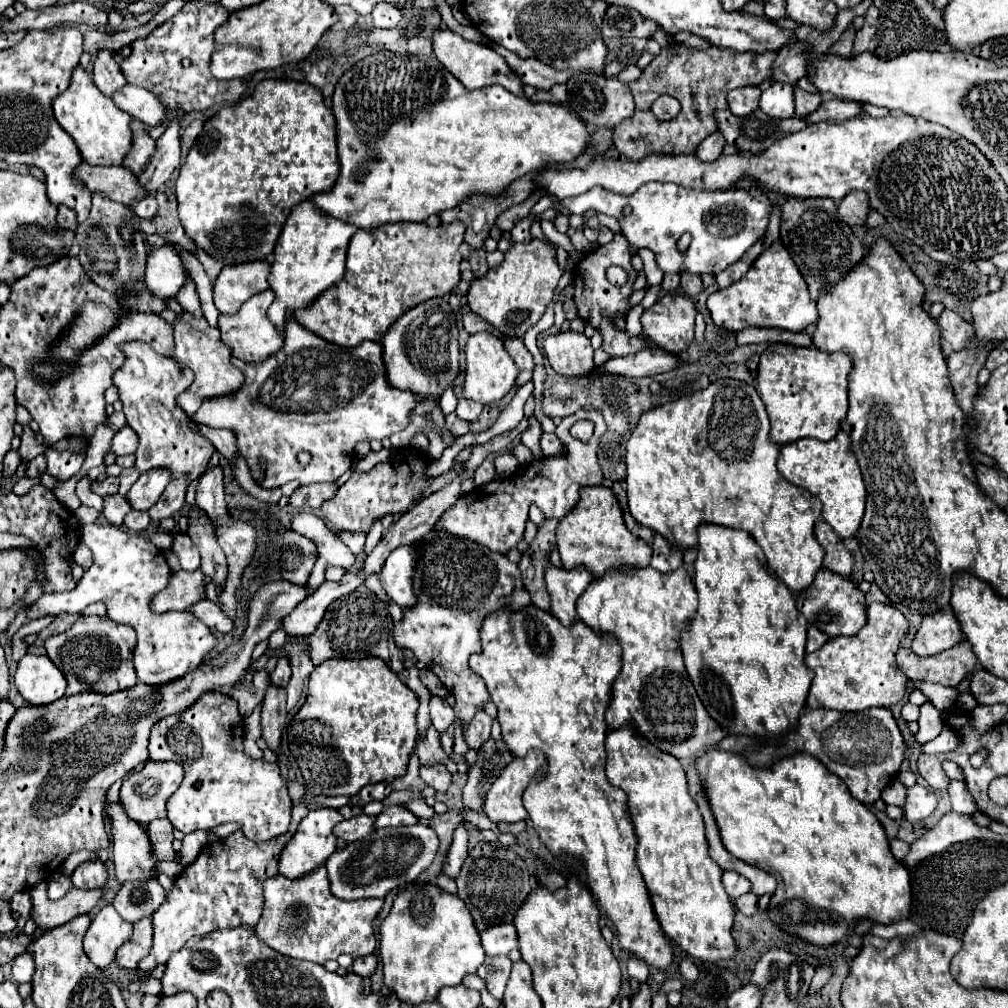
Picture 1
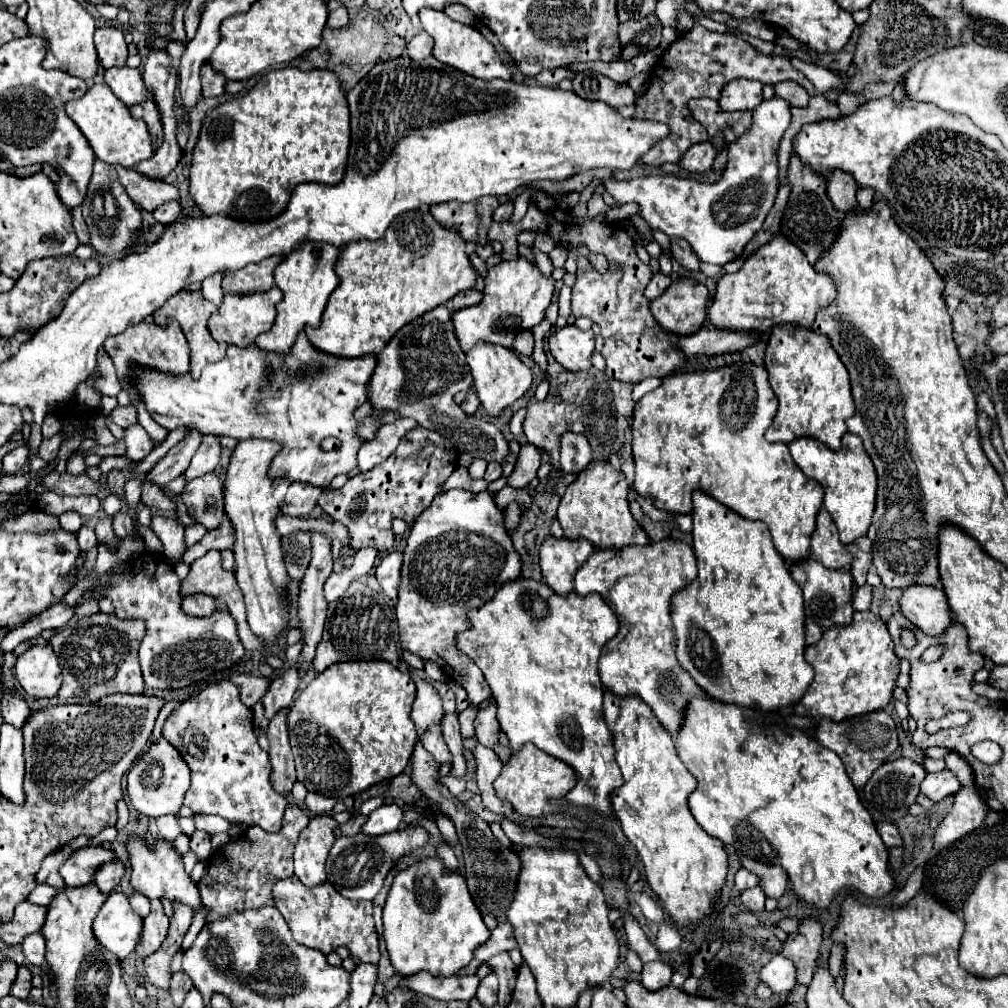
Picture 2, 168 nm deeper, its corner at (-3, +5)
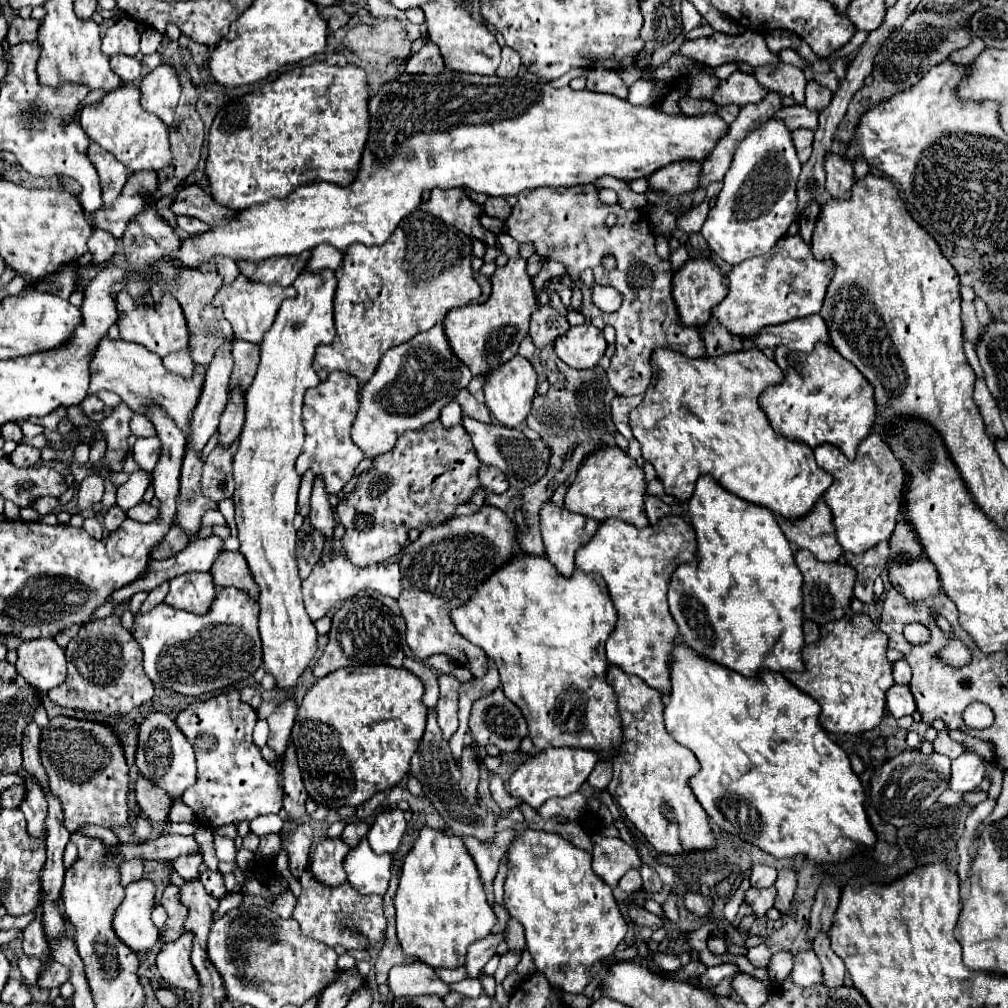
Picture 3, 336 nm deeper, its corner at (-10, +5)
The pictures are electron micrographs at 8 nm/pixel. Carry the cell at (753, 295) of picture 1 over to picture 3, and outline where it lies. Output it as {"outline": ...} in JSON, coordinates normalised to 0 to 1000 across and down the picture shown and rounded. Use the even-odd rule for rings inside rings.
{"outline":[[[779,234],[775,236],[771,242],[769,242],[769,248],[765,248],[765,252],[761,256],[745,256],[741,260],[735,260],[733,264],[729,264],[723,272],[723,292],[719,294],[717,300],[713,300],[709,306],[707,306],[707,313],[725,329],[725,331],[731,331],[731,333],[737,333],[737,335],[745,335],[745,331],[753,331],[755,325],[759,323],[771,323],[771,321],[779,321],[783,317],[789,317],[789,315],[799,315],[799,313],[805,313],[809,310],[814,308],[814,302],[816,302],[816,296],[818,296],[818,288],[824,280],[824,260],[813,260],[807,256],[803,244],[797,240],[797,236],[791,234]],[[779,252],[781,256],[787,258],[787,272],[785,272],[785,266],[779,268],[777,262],[773,260],[779,260]],[[779,272],[785,272],[781,278],[777,278]],[[779,282],[779,284],[777,284]],[[785,282],[785,284],[783,284]],[[783,284],[783,286],[781,286]]]}

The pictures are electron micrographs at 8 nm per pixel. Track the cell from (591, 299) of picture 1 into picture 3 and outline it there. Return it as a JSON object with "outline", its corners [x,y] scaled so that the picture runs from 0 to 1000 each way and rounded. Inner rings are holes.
{"outline":[[[590,183],[586,185],[568,185],[563,188],[549,188],[549,187],[535,187],[535,188],[523,188],[515,194],[513,202],[507,208],[507,214],[503,218],[491,218],[483,212],[477,212],[477,222],[487,228],[489,232],[495,230],[503,230],[505,234],[509,234],[513,240],[521,240],[521,242],[529,242],[531,250],[537,256],[549,256],[553,260],[557,260],[563,266],[563,272],[566,274],[566,278],[572,282],[572,286],[578,290],[578,313],[580,315],[590,315],[596,313],[604,323],[608,323],[612,327],[612,337],[610,337],[610,353],[606,355],[606,363],[602,367],[602,375],[606,385],[614,391],[614,393],[630,393],[630,391],[638,391],[642,387],[642,383],[646,381],[646,373],[648,373],[648,365],[644,361],[644,353],[650,345],[666,345],[676,349],[678,353],[686,353],[686,355],[697,355],[699,353],[699,341],[697,341],[697,333],[693,329],[693,325],[686,325],[680,323],[674,317],[672,306],[670,306],[670,298],[666,294],[666,276],[668,276],[668,266],[664,258],[658,258],[652,254],[650,250],[650,234],[646,232],[646,222],[642,218],[642,212],[638,208],[620,208],[614,202],[604,204],[600,200],[594,198],[594,187]],[[610,212],[612,220],[608,224],[602,224],[602,214]],[[600,254],[608,254],[612,256],[612,264],[604,270],[598,266],[598,256]],[[586,266],[590,270],[590,280],[596,284],[608,284],[610,288],[616,290],[618,294],[618,302],[612,310],[596,310],[594,306],[588,304],[586,300],[586,286],[582,286],[576,278],[574,272]]]}

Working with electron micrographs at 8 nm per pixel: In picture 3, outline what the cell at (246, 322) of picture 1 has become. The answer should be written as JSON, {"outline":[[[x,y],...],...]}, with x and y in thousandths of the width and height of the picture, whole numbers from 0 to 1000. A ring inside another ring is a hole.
{"outline":[[[237,272],[227,284],[223,284],[219,288],[219,292],[215,294],[215,302],[221,304],[221,312],[223,315],[229,319],[231,323],[231,331],[237,337],[245,337],[245,339],[259,339],[261,331],[269,325],[277,304],[283,296],[291,296],[295,290],[291,284],[277,284],[277,282],[261,282],[261,280],[251,280],[245,274]]]}

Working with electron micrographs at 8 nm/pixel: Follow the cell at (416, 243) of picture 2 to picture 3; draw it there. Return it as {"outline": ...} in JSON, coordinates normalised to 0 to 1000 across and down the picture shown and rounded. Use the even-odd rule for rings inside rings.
{"outline":[[[412,208],[404,214],[404,238],[398,226],[394,226],[380,244],[346,244],[342,248],[340,264],[332,270],[334,286],[332,286],[332,325],[334,333],[328,341],[316,343],[311,365],[318,377],[332,367],[340,367],[352,373],[358,381],[366,377],[378,357],[378,353],[404,337],[408,337],[414,329],[426,327],[432,321],[438,321],[441,312],[447,306],[457,306],[467,302],[477,294],[477,284],[471,280],[467,272],[467,238],[459,230],[451,228],[451,224],[441,222],[439,218]]]}

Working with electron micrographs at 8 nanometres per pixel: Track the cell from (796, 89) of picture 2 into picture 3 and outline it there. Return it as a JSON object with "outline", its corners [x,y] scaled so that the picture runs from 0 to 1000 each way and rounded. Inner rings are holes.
{"outline":[[[773,63],[769,65],[753,65],[747,67],[747,75],[753,79],[753,83],[761,89],[775,91],[777,95],[789,97],[791,103],[799,101],[799,75],[793,67],[785,63]]]}

